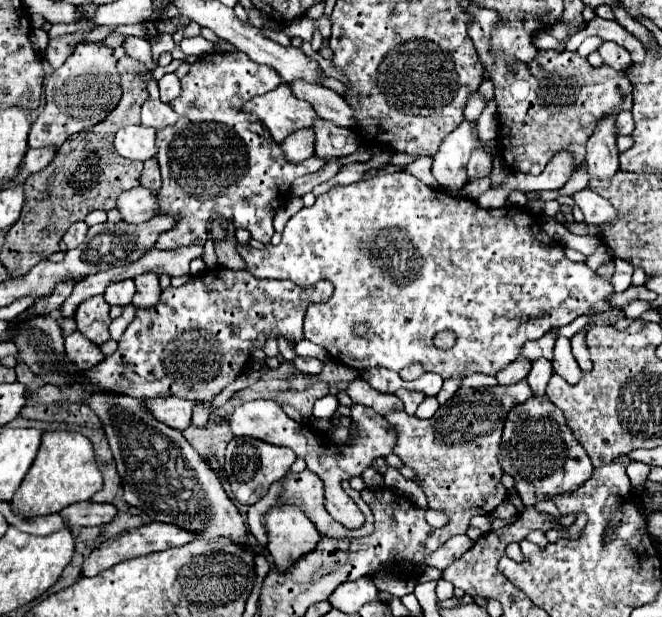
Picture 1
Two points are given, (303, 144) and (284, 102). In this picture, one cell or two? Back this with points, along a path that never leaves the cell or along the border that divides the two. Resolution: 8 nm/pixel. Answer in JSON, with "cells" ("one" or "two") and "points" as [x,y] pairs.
{"cells":"two","points":[[280,144],[282,144],[288,138],[288,135],[295,133],[296,131],[298,131],[298,129],[313,127]]}

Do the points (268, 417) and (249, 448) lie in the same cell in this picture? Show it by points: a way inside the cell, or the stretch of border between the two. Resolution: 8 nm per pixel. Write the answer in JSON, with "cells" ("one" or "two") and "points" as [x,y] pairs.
{"cells":"two","points":[[235,436],[251,437],[260,441],[265,441],[270,445],[277,445],[278,447],[290,448],[292,449],[292,451],[294,451],[297,458]]}

